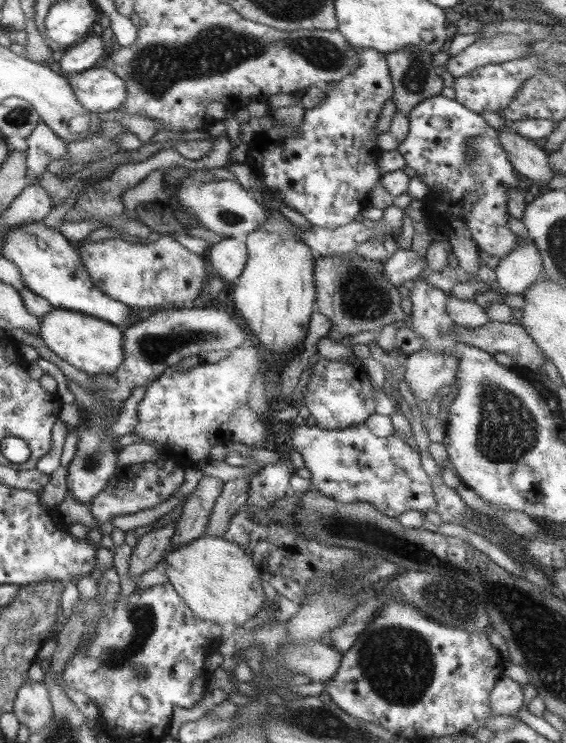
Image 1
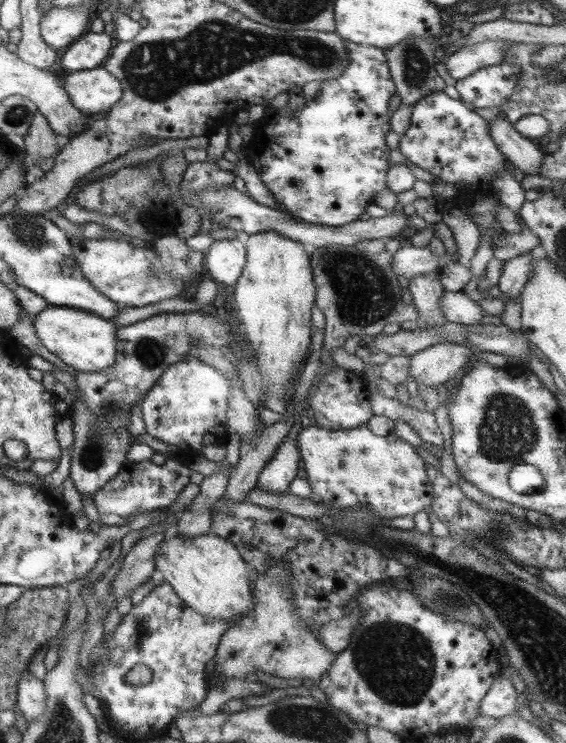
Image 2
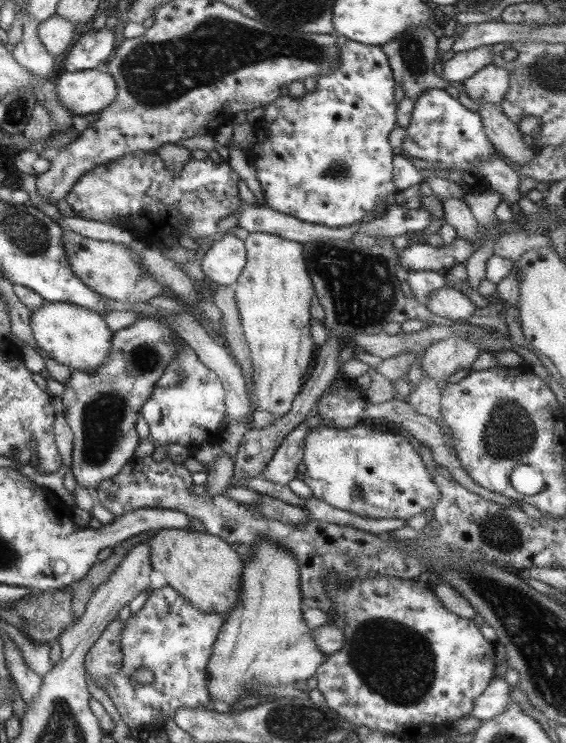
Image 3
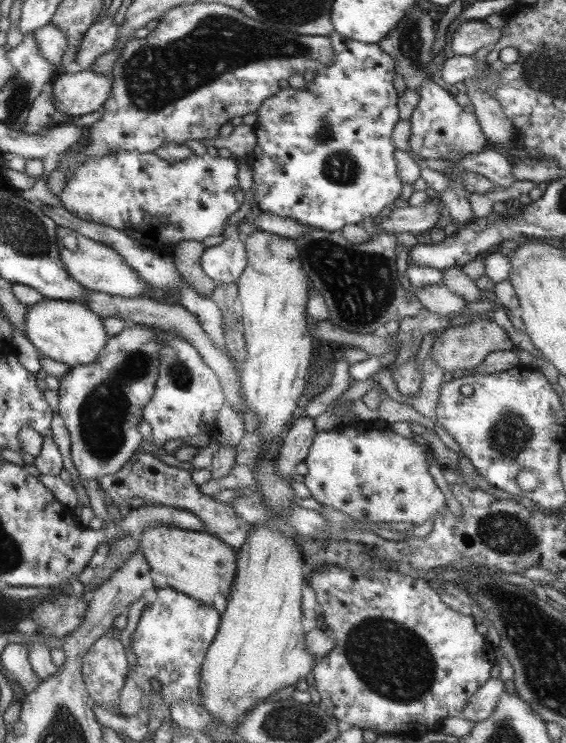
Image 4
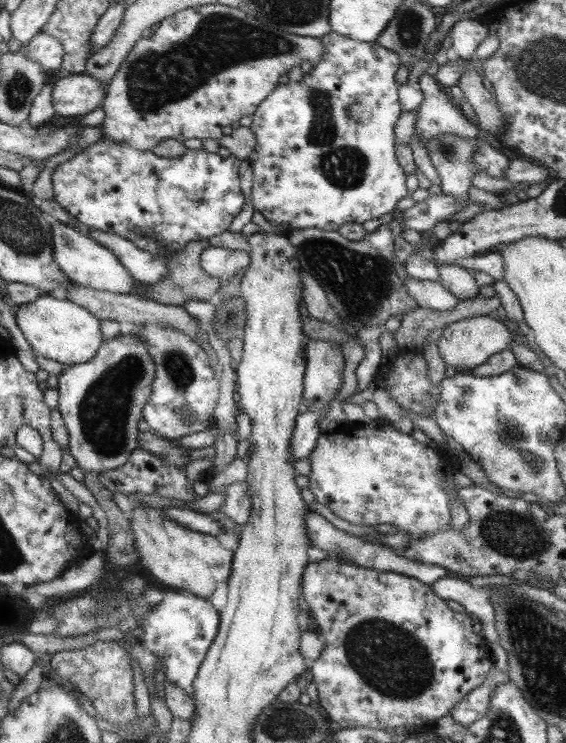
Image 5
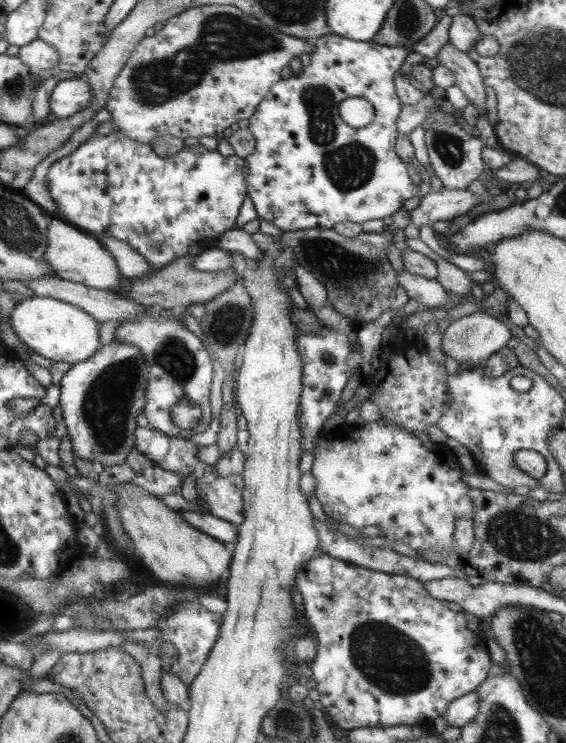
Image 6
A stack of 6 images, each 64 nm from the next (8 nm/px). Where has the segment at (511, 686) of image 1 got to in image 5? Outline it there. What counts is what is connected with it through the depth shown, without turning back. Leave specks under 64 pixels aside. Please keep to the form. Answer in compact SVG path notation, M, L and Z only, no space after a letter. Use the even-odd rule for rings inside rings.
M481 684L474 688L460 700L450 711L455 722L466 727L474 720L479 720L486 714L489 706L490 696L494 693L494 688L489 684Z

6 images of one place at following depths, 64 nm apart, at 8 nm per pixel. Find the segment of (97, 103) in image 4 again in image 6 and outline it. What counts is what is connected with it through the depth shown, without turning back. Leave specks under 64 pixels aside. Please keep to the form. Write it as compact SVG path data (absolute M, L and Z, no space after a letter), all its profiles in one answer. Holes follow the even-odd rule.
M81 77L58 81L48 97L48 108L57 119L70 117L92 102L92 90Z

